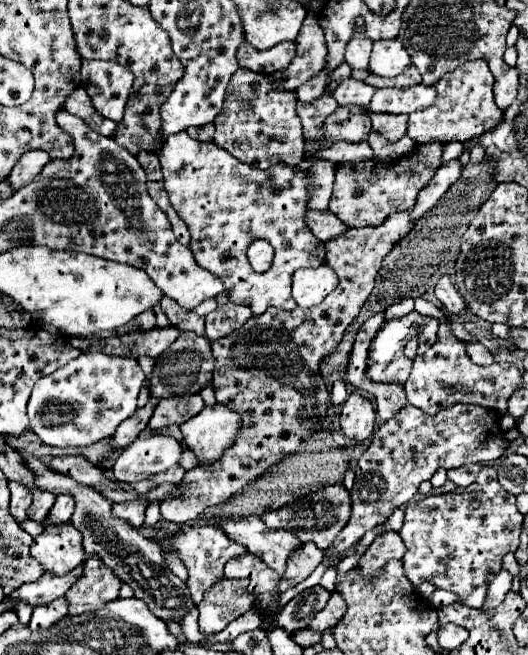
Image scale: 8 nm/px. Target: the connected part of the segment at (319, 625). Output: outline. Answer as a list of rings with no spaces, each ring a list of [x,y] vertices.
[[[333,592],[327,606],[315,614],[315,618],[309,624],[309,630],[313,632],[323,632],[325,628],[335,626],[345,614],[345,600],[339,596],[339,592]]]

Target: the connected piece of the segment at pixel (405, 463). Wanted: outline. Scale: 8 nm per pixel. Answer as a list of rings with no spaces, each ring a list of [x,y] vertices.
[[[455,404],[435,416],[427,416],[415,406],[405,406],[399,414],[379,426],[371,436],[371,444],[359,458],[355,484],[351,488],[351,518],[333,542],[333,564],[337,564],[339,556],[363,538],[367,530],[387,522],[395,508],[407,504],[415,496],[419,484],[429,480],[437,468],[449,470],[499,458],[505,450],[505,442],[499,421],[495,420],[497,414],[490,408]]]

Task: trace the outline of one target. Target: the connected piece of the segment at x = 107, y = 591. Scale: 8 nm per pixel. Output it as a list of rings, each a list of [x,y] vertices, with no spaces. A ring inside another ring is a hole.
[[[97,554],[89,556],[83,562],[81,576],[63,596],[69,602],[69,616],[79,616],[117,600],[121,586],[123,580]]]

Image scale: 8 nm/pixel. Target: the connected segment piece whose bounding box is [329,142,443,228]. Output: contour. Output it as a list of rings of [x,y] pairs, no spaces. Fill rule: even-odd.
[[[431,142],[415,146],[413,152],[401,158],[381,162],[381,166],[377,160],[367,160],[359,164],[339,164],[335,198],[331,198],[329,210],[349,228],[363,228],[371,224],[381,224],[391,212],[413,208],[417,192],[431,180],[431,176],[441,164],[441,150],[443,144]]]

